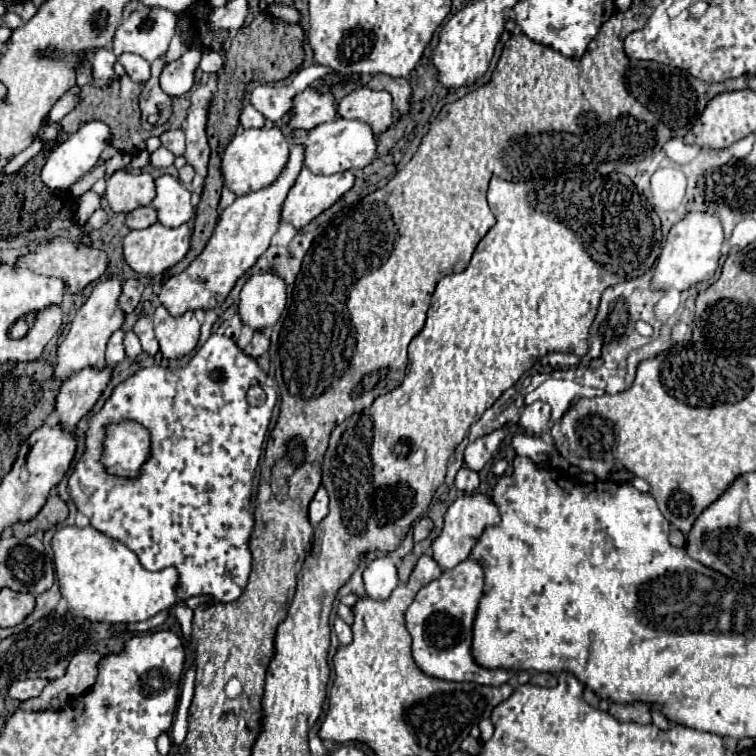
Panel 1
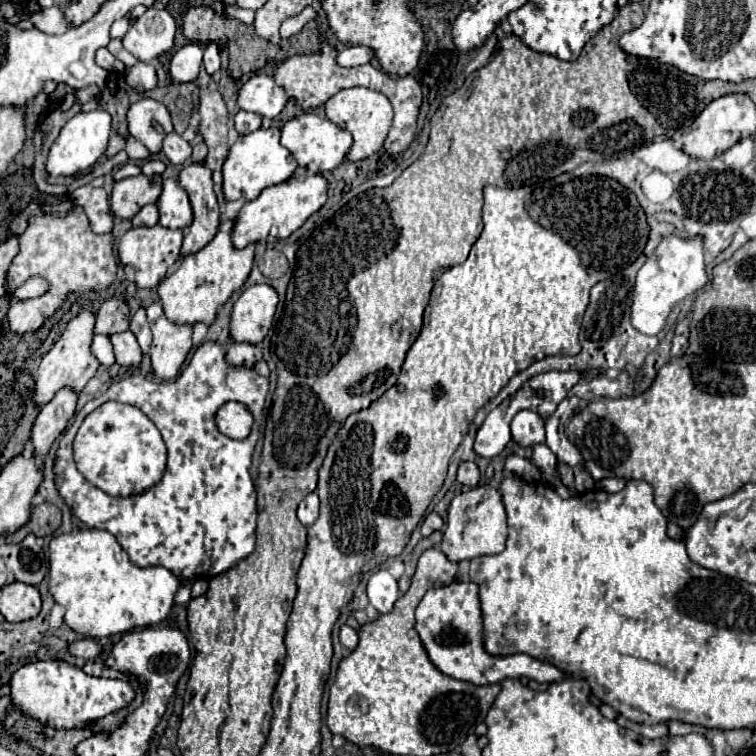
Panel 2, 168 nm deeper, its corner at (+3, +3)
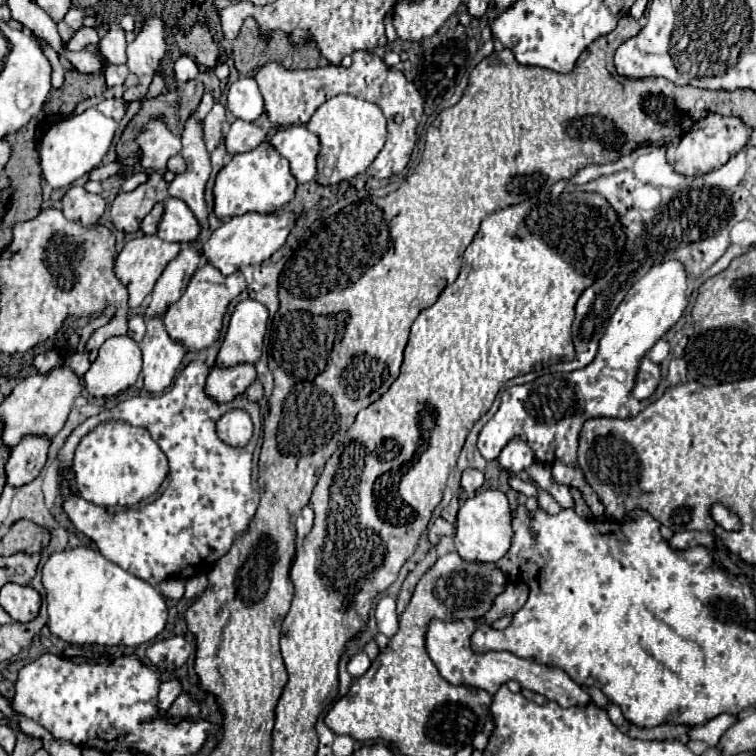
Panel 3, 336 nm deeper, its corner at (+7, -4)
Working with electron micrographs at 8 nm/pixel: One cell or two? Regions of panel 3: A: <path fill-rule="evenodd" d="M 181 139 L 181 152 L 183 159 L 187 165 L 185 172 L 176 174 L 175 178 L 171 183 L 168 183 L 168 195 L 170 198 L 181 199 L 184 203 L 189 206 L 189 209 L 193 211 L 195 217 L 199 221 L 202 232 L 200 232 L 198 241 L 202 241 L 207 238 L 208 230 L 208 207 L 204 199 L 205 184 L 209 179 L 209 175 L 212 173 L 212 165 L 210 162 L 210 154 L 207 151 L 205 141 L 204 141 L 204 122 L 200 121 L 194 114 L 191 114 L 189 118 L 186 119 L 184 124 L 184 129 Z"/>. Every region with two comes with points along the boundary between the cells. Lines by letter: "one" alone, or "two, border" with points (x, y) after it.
A: one

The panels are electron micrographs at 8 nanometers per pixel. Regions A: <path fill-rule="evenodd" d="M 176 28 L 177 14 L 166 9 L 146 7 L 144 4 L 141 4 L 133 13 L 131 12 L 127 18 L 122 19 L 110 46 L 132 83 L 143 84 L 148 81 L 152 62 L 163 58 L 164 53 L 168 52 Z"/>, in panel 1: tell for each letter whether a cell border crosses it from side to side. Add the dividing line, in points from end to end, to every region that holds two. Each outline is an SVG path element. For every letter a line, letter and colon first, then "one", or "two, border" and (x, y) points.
A: two, border (117, 56), (126, 52), (134, 52), (151, 63)

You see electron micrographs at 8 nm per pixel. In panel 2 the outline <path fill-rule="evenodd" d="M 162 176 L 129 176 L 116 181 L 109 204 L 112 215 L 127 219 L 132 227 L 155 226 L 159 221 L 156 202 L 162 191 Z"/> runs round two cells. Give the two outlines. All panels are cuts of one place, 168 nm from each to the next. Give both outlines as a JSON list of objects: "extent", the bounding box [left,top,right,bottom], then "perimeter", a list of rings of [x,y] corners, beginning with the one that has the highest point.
[{"extent":[109,174,162,221],"perimeter":[[[153,174],[129,176],[116,181],[109,204],[112,215],[130,221],[147,204],[156,204],[162,191],[162,176]]]},{"extent":[130,204,159,227],"perimeter":[[[147,204],[135,213],[135,216],[132,216],[130,219],[130,225],[132,227],[140,226],[155,226],[159,221],[159,211],[156,204]]]}]

